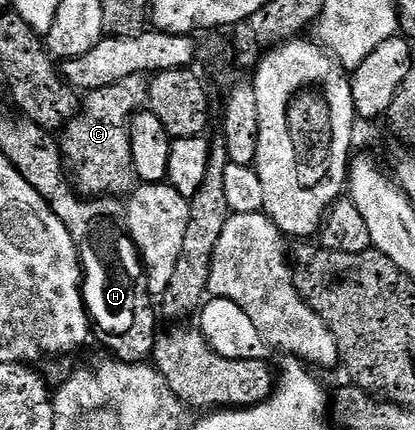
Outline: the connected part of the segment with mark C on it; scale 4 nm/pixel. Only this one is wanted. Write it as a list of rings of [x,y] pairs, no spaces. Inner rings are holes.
[[[132,75],[128,79],[120,79],[120,83],[112,83],[103,89],[86,93],[80,105],[77,117],[66,122],[60,133],[62,160],[72,178],[73,184],[83,197],[117,197],[125,198],[134,192],[136,178],[132,163],[132,143],[130,142],[130,121],[148,101],[148,81],[143,75]]]

